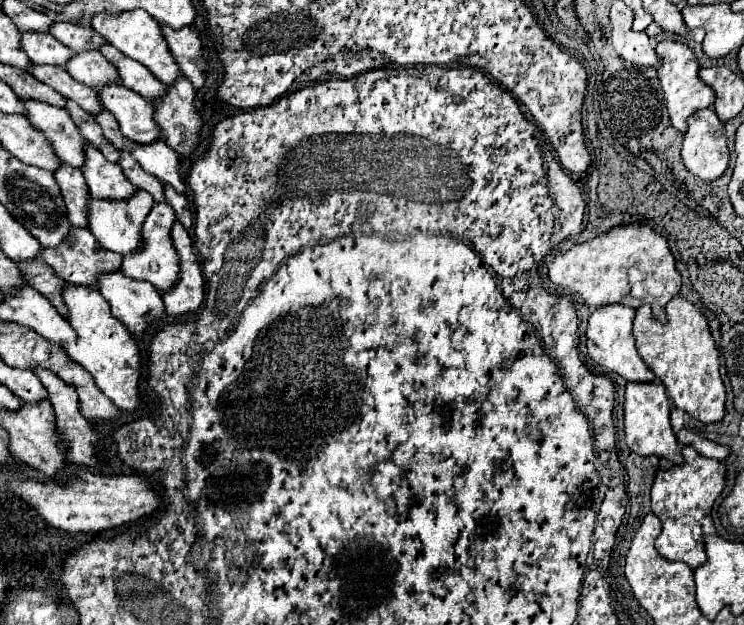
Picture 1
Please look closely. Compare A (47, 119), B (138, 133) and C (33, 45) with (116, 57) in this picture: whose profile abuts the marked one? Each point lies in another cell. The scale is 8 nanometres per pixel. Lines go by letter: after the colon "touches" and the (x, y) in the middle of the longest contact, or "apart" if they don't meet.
A: apart
B: touches (134, 91)
C: apart

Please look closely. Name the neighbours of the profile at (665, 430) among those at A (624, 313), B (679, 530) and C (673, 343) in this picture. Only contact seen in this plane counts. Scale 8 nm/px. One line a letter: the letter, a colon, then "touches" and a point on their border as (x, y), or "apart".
A: touches (641, 381)
B: touches (681, 457)
C: touches (666, 391)

